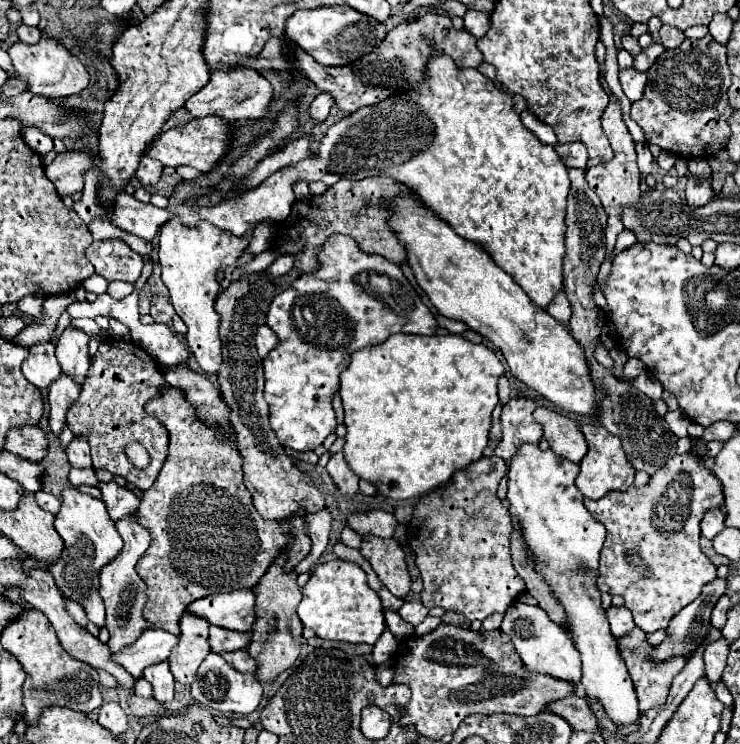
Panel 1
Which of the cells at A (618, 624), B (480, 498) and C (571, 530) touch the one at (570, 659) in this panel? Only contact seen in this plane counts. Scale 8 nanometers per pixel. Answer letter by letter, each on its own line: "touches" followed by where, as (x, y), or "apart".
A: apart
B: touches (509, 606)
C: touches (578, 650)

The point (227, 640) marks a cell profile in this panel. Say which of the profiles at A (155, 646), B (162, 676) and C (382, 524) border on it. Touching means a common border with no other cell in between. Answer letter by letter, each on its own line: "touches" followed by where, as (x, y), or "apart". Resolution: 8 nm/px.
A: apart
B: apart
C: apart

